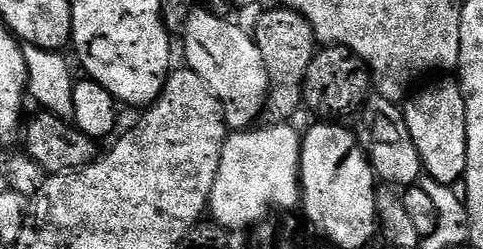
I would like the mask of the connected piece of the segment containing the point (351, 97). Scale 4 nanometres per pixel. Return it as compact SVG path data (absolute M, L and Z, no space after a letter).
M340 45L320 48L309 63L309 71L305 71L303 105L311 108L319 119L347 119L343 117L358 114L372 93L370 69L353 51Z

